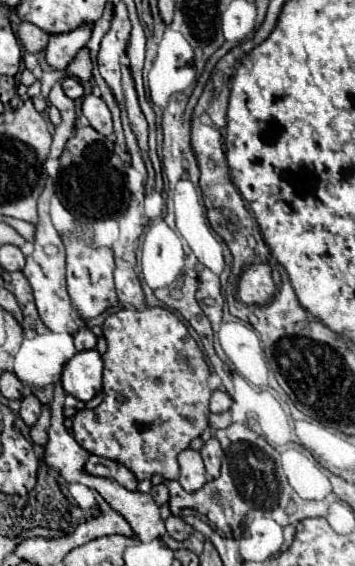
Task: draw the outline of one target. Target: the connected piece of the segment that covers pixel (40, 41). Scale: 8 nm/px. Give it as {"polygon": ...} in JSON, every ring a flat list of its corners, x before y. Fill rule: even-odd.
{"polygon":[[22,22,22,24,20,24,18,36,20,36,26,52,32,52,32,54,44,50,46,44,48,44,48,38,50,38,48,32,40,30,38,26,34,26,34,24,30,24,30,22]]}

